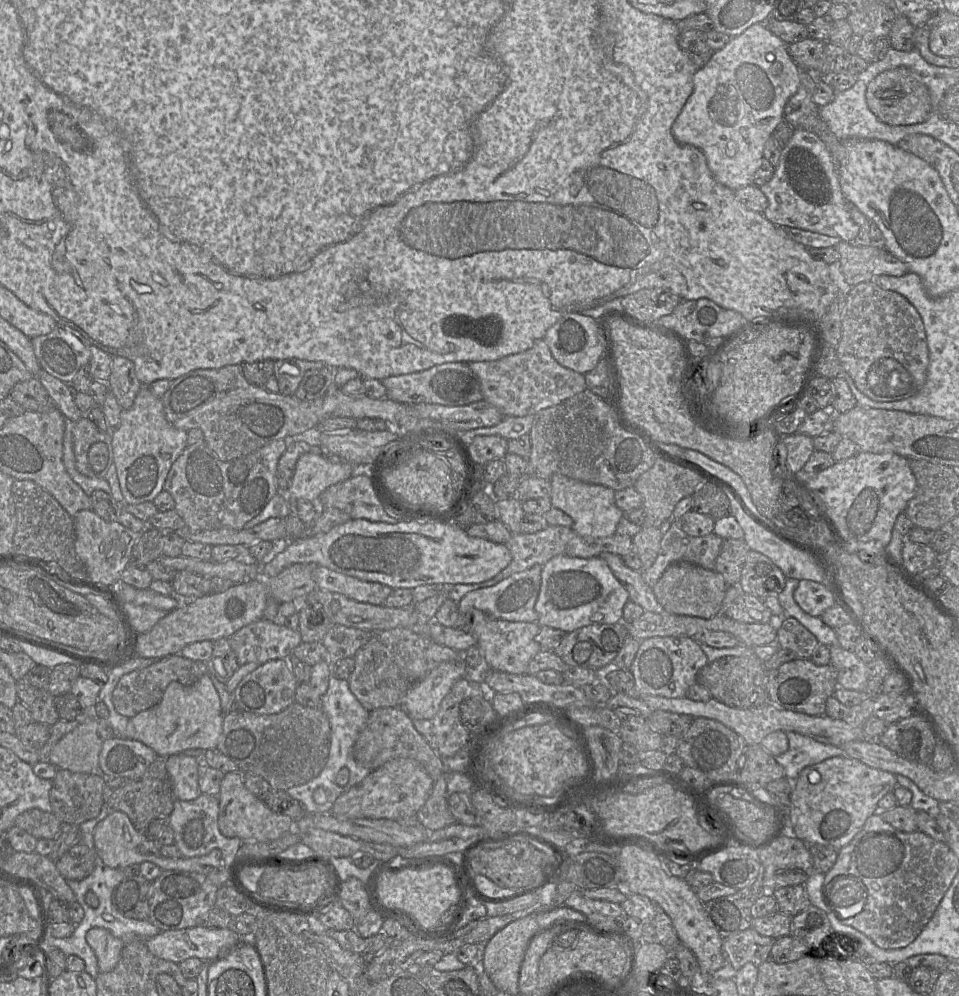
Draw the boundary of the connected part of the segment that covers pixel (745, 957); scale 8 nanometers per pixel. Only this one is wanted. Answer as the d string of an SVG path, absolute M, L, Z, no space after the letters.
M751 927L724 937L722 951L725 960L737 971L746 963L758 967L769 960L774 942L775 939L763 936Z

